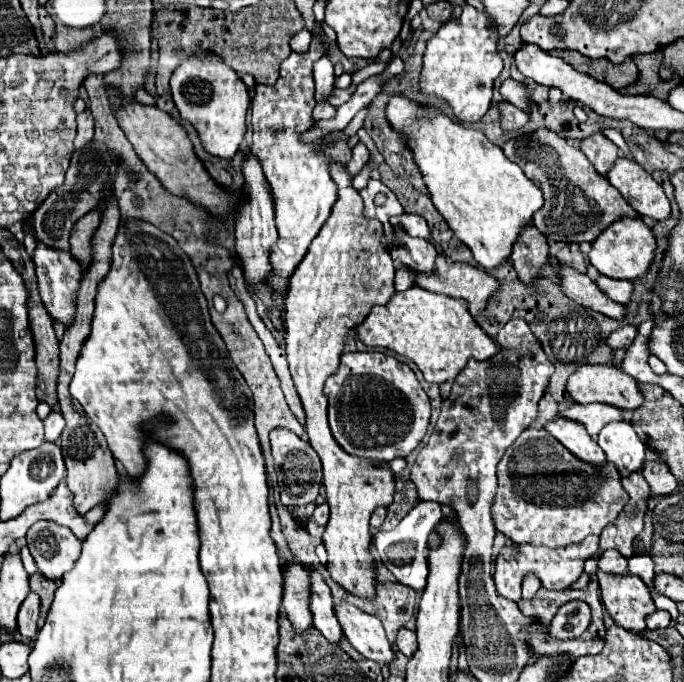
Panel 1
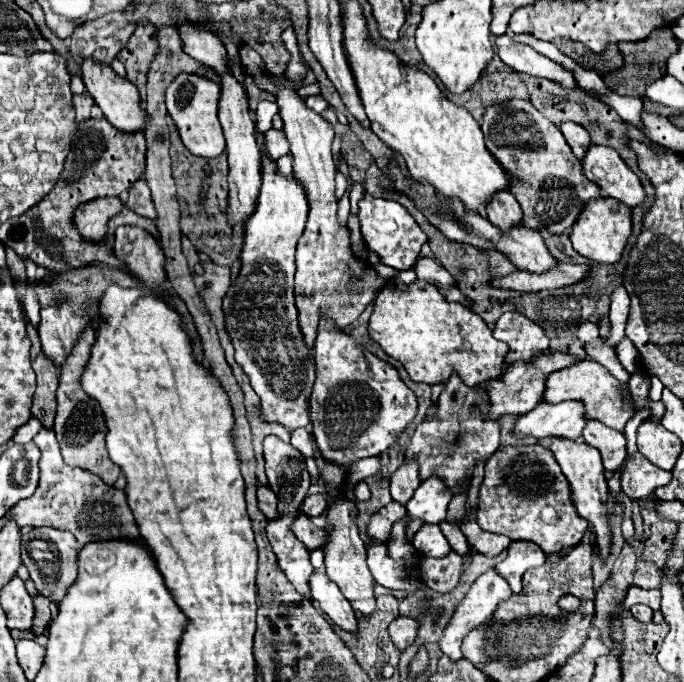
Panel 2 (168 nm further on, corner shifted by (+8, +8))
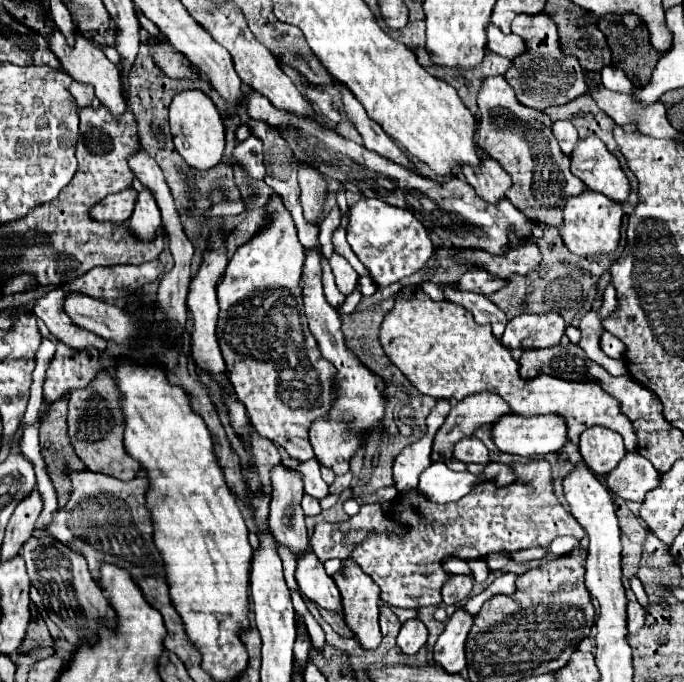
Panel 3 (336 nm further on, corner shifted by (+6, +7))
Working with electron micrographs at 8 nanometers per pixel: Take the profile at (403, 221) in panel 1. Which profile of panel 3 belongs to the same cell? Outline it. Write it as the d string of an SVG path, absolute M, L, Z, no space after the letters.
M361 199L349 209L347 243L381 289L417 273L433 255L433 243L425 225L407 209L391 207L379 199Z

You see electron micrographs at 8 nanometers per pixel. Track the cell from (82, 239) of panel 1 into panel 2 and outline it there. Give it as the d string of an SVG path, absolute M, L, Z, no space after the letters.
M95 198L75 210L75 226L85 242L101 242L107 232L107 220L121 210L119 198Z

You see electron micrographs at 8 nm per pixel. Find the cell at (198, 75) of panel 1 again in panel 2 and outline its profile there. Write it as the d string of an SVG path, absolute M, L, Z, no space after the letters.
M181 72L167 88L167 112L173 118L183 144L191 154L203 158L217 158L225 150L225 138L219 124L219 100L221 100L221 84L213 82L201 74Z

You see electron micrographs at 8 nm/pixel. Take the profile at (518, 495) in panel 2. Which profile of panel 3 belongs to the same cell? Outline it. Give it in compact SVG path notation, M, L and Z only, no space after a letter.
M535 459L527 465L515 463L513 467L519 473L519 481L515 485L507 485L503 489L495 489L495 485L477 485L467 497L457 503L439 505L429 501L421 491L399 493L389 509L389 517L405 527L403 535L395 535L391 531L385 533L369 533L351 553L351 559L379 585L381 599L391 607L403 609L421 609L427 605L441 603L441 587L449 581L449 573L443 569L443 559L485 559L491 553L515 553L527 547L549 547L549 543L559 535L571 535L583 539L583 527L569 515L553 495L551 485L551 467L543 459Z

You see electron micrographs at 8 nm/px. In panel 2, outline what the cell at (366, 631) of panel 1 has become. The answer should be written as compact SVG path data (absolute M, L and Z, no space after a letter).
M313 572L309 584L311 584L313 600L319 602L321 610L327 614L327 618L335 626L339 626L341 630L357 636L359 634L359 620L357 620L351 604L347 602L347 598L337 588L337 584L333 584L327 578L327 574L319 574L319 572Z

